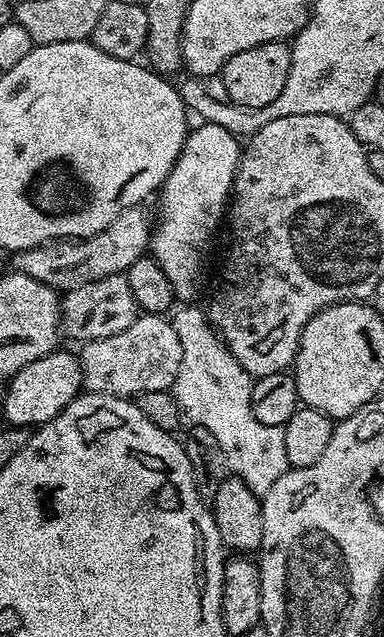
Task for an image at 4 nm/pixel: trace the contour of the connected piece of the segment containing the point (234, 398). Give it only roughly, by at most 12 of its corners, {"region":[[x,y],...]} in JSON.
{"region":[[209,315],[172,316],[173,398],[261,498],[290,468],[284,427],[256,422],[251,376]]}

